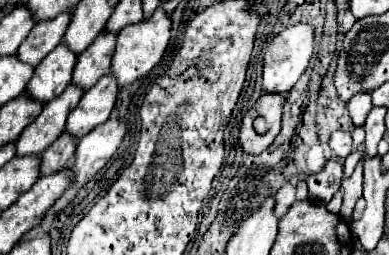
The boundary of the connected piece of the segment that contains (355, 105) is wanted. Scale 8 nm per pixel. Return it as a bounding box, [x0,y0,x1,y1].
[348,91,372,125]

